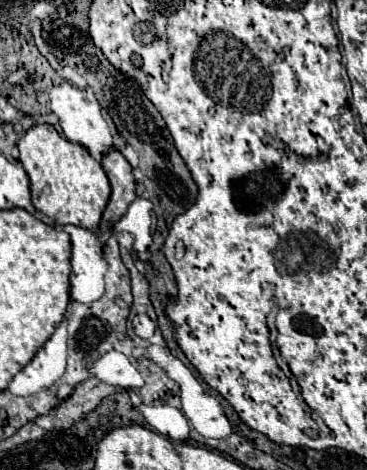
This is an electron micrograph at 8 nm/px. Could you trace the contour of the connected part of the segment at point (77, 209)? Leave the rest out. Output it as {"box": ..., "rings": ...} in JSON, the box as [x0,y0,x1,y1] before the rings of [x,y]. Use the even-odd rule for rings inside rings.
{"box":[17,125,111,229],"rings":[[[33,125],[17,145],[19,161],[31,179],[35,209],[59,225],[71,223],[83,229],[97,229],[111,195],[111,185],[101,163],[79,143],[61,137],[53,125]]]}

